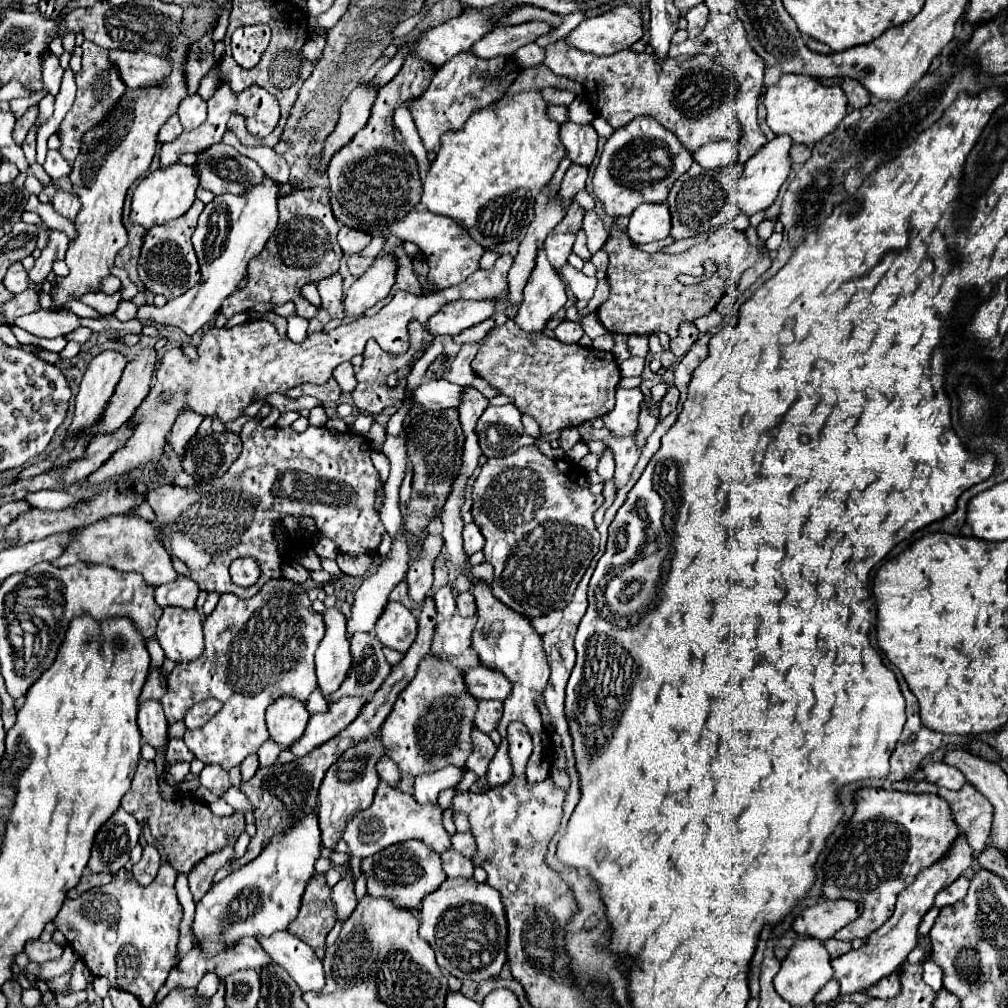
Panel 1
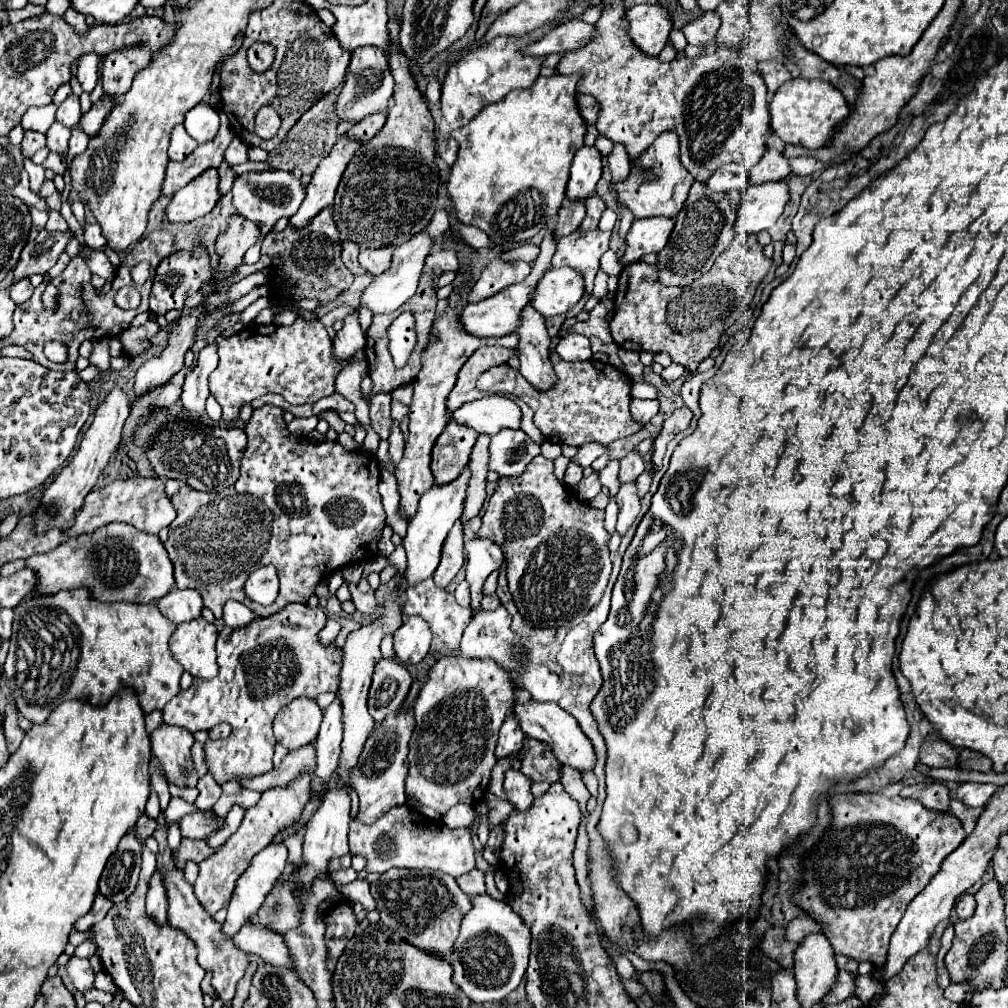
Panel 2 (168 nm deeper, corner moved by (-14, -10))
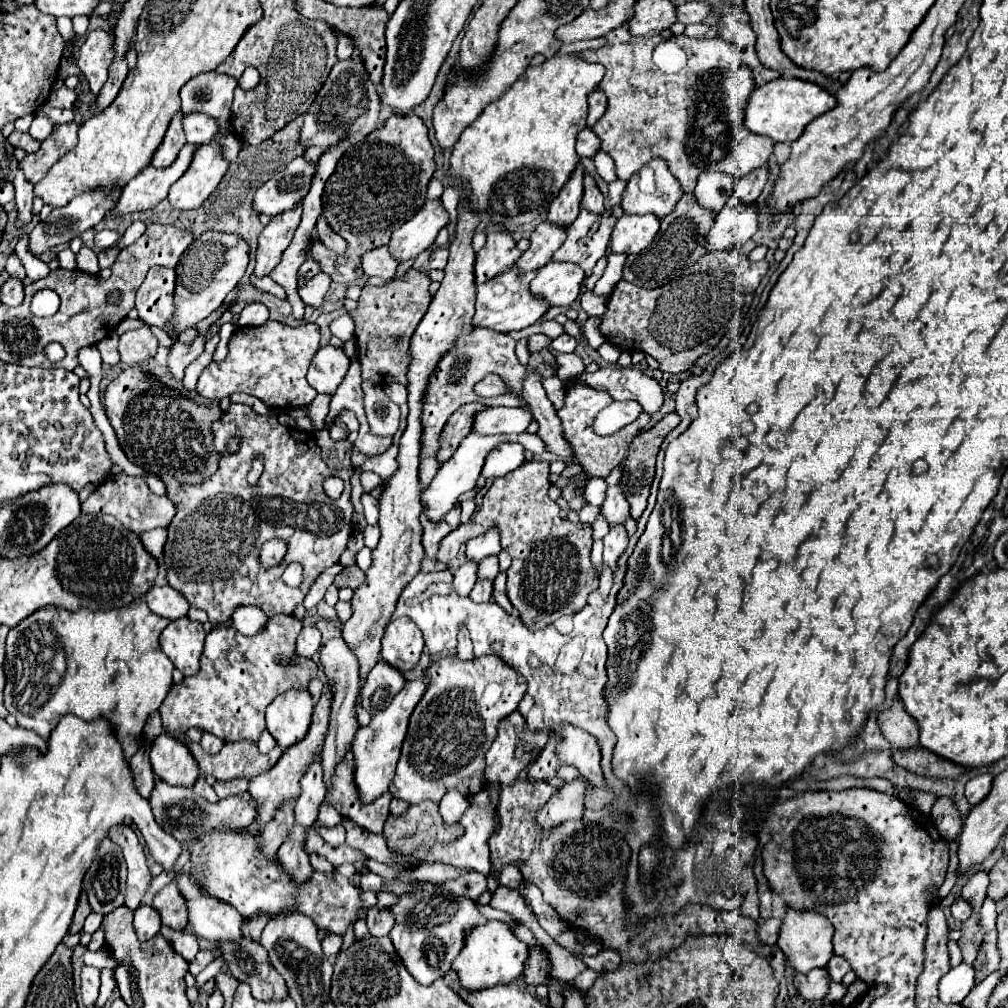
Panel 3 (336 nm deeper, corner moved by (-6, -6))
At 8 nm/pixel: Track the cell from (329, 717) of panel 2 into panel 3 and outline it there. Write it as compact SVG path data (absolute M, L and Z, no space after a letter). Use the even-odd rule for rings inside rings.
M317 759L301 779L301 795L295 805L295 821L303 827L311 827L317 819L323 797L325 797L323 771L321 771L321 761Z

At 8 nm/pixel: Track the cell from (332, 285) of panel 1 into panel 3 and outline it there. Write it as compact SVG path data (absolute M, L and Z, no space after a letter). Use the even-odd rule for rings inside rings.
M327 345L321 347L313 357L307 381L317 393L333 395L335 389L341 385L347 369L349 369L349 357L345 355L345 351Z

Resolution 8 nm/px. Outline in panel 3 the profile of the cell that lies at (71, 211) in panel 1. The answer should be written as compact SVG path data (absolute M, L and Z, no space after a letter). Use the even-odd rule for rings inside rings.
M105 229L105 231L99 231L99 233L95 235L95 245L101 247L101 249L109 249L109 247L113 247L117 241L119 241L119 233L117 233L117 231Z

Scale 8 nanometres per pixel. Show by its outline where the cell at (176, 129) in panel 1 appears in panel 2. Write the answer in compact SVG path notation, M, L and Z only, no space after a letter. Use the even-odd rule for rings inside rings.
M177 125L171 133L171 145L169 145L169 157L173 161L183 161L193 149L197 147L195 139L185 131L183 125Z

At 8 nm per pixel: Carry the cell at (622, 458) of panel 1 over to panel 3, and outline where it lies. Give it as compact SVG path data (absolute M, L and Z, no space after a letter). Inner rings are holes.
M611 527L609 535L603 539L603 563L611 569L611 573L617 571L617 559L627 549L627 531L625 527Z

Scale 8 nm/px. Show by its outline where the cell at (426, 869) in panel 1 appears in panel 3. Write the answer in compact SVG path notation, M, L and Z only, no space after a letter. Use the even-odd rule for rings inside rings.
M427 883L427 887L419 893L401 895L399 903L391 907L391 913L395 913L397 923L391 929L389 939L407 971L421 985L431 985L445 977L447 971L451 971L451 963L461 953L467 933L487 921L471 899L455 897L433 883Z

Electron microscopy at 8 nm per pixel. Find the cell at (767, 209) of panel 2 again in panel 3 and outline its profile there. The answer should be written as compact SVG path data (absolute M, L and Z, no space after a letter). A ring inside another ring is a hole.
M731 199L727 201L727 205L715 215L715 221L709 229L709 233L705 235L707 241L707 253L711 251L725 251L725 249L733 249L733 245L743 245L747 239L753 237L753 233L757 231L757 207L731 207Z

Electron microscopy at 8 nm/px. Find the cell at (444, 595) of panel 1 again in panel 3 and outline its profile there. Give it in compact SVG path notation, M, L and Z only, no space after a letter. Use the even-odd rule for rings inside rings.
M467 561L465 565L461 565L457 571L455 571L455 581L453 581L453 587L459 595L467 597L477 581L477 563L475 561Z

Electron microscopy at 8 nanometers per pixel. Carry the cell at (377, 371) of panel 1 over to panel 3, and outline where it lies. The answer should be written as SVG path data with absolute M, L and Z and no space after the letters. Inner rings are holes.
M409 269L403 277L393 279L383 287L365 285L361 289L357 307L349 311L349 315L355 321L355 339L359 343L357 359L361 363L365 381L373 381L375 385L389 385L389 383L407 385L407 367L411 363L409 341L431 303L429 283L431 279L425 273ZM379 331L397 331L401 341L391 341L391 337L387 337L385 341L379 343Z

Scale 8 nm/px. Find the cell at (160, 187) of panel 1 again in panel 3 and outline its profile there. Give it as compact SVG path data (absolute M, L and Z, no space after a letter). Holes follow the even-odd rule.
M213 141L213 143L197 145L189 169L169 191L171 205L175 209L199 207L207 199L207 195L215 191L215 187L227 173L227 167L229 163L219 143Z

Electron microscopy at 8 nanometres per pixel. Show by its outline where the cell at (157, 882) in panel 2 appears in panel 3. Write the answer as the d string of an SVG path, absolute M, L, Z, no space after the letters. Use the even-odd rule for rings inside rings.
M149 905L135 909L135 919L133 919L133 929L137 933L137 939L141 943L149 941L151 937L155 937L161 929L161 919L159 915L155 915L155 911L151 911Z

